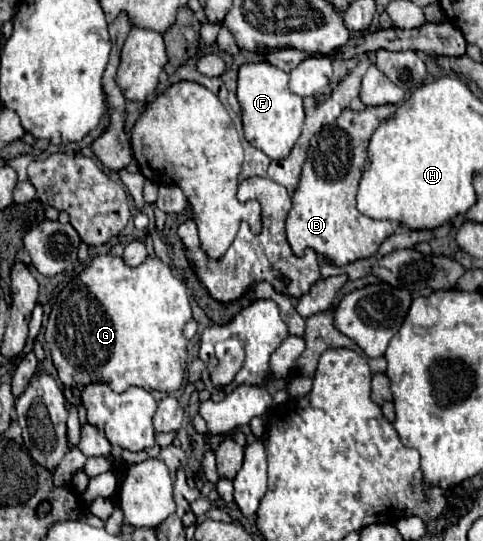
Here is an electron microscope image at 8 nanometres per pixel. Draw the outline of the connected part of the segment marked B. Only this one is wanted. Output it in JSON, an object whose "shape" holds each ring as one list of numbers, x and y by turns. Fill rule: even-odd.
{"shape":[[395,104,367,106,363,112,343,110,341,116,317,134,317,148,311,148,301,172,299,188,293,192,293,206,287,216,287,240,295,254,313,248,335,266,369,258,379,244,397,230,397,222,371,220,355,206,359,178,367,162,367,144,375,128,395,112]]}

